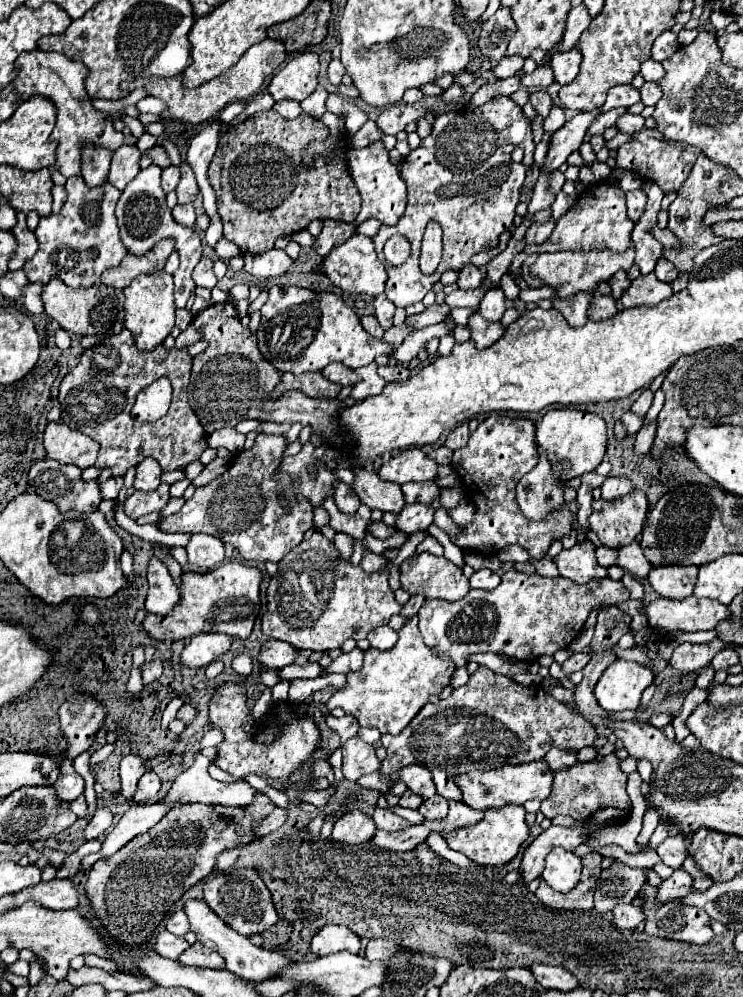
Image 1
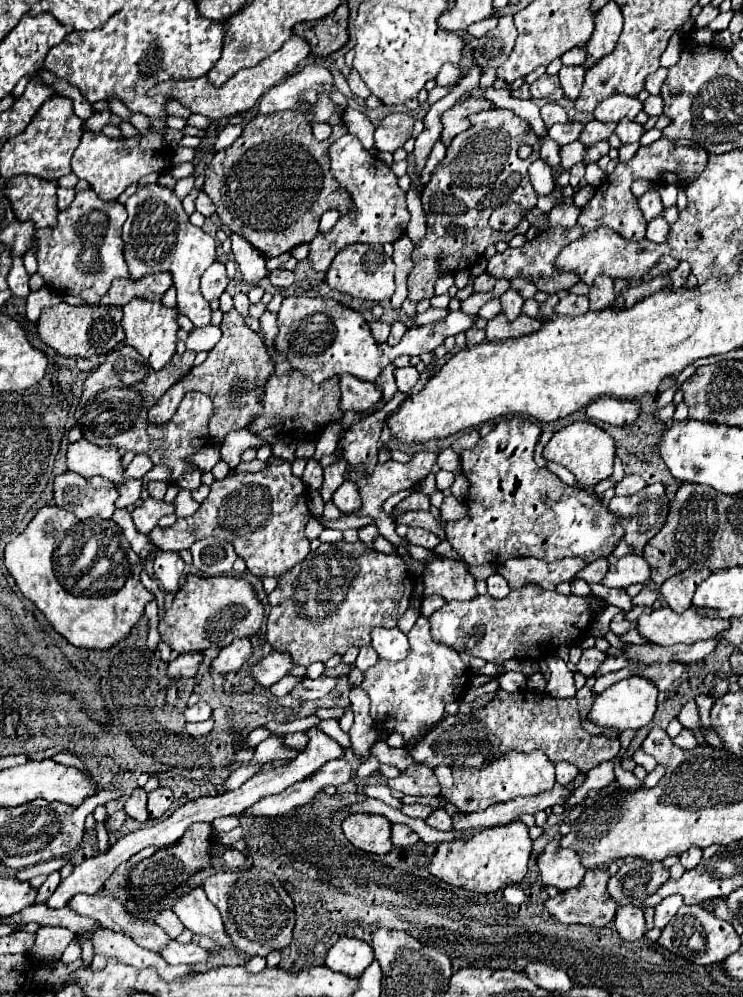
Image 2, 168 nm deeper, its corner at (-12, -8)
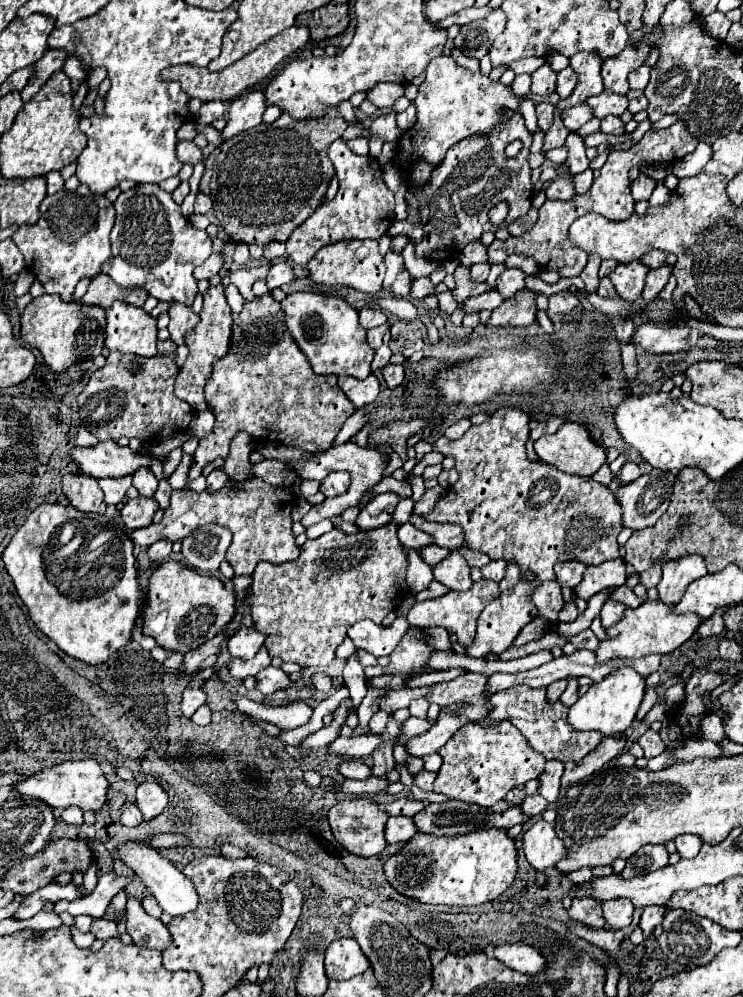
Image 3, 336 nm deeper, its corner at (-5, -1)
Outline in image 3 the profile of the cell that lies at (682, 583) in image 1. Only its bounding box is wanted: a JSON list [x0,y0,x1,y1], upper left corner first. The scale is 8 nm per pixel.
[657,555,707,603]

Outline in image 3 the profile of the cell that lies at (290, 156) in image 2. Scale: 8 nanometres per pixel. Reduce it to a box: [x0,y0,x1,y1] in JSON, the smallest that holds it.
[199,107,343,245]

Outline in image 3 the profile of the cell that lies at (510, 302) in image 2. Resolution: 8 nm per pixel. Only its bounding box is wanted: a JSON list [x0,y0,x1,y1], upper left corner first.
[497,269,525,299]

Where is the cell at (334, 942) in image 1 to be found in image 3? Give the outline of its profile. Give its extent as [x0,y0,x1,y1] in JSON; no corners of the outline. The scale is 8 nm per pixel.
[325,939,369,979]

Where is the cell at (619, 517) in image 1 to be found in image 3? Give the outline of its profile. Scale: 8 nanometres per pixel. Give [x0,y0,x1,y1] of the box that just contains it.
[615,469,673,531]

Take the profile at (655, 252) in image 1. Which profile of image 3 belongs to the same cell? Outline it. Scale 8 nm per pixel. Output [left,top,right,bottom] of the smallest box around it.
[641,249,677,269]

